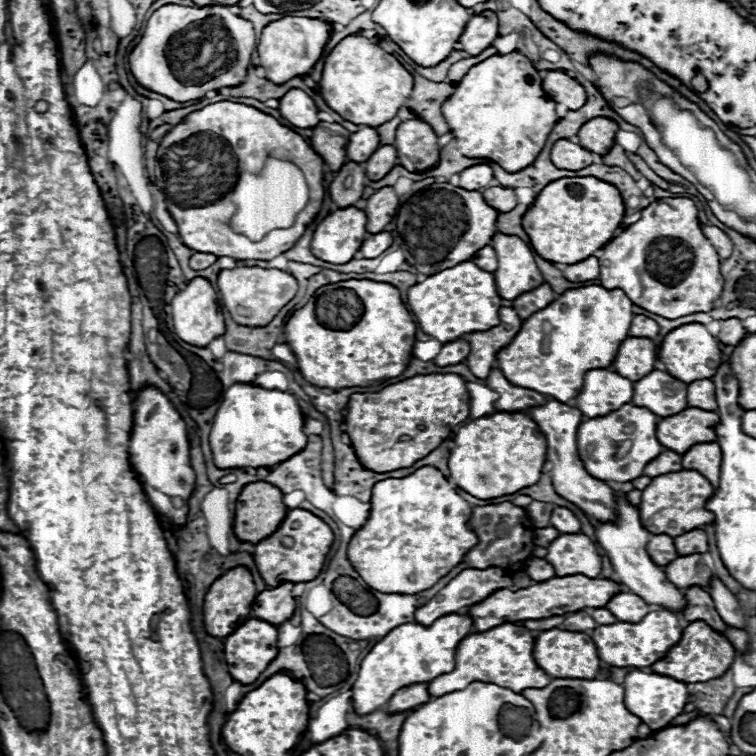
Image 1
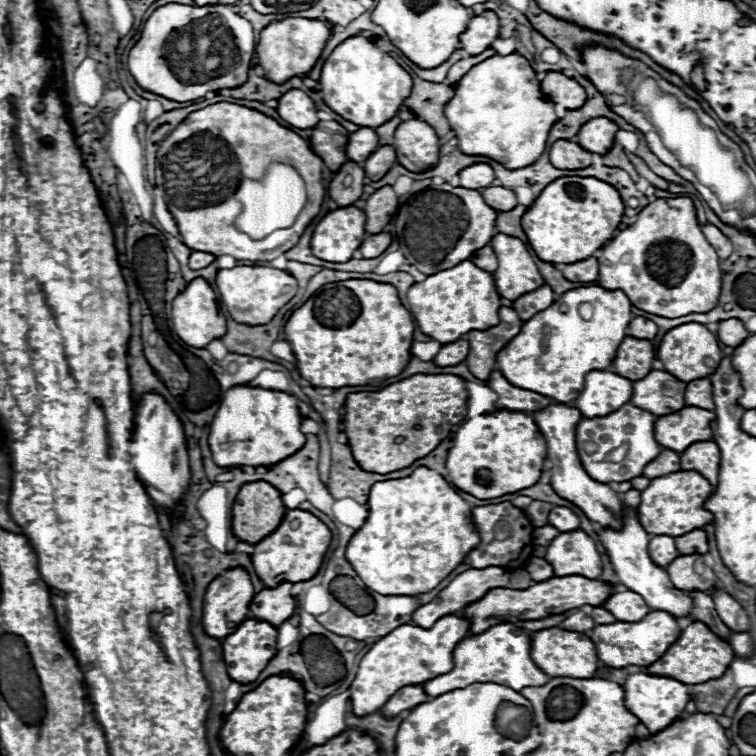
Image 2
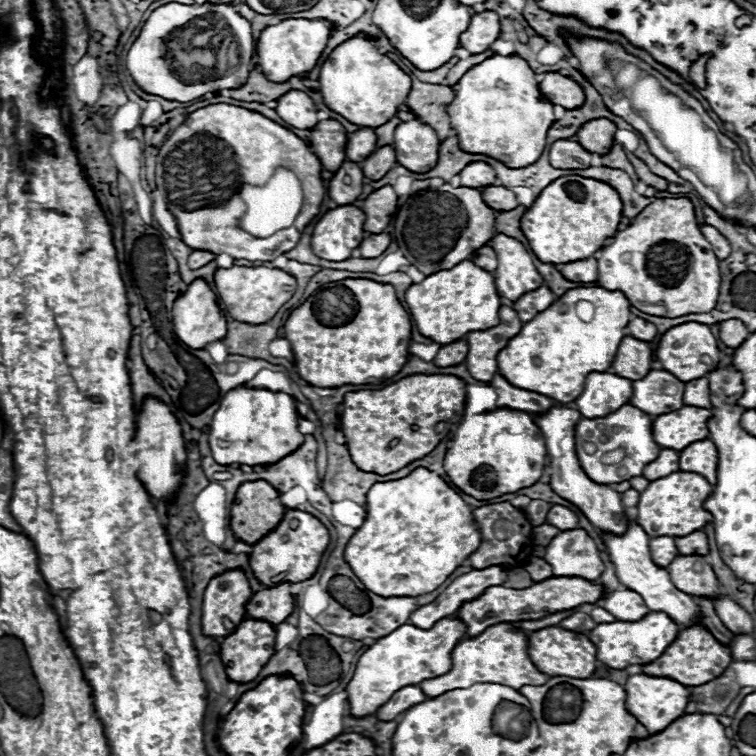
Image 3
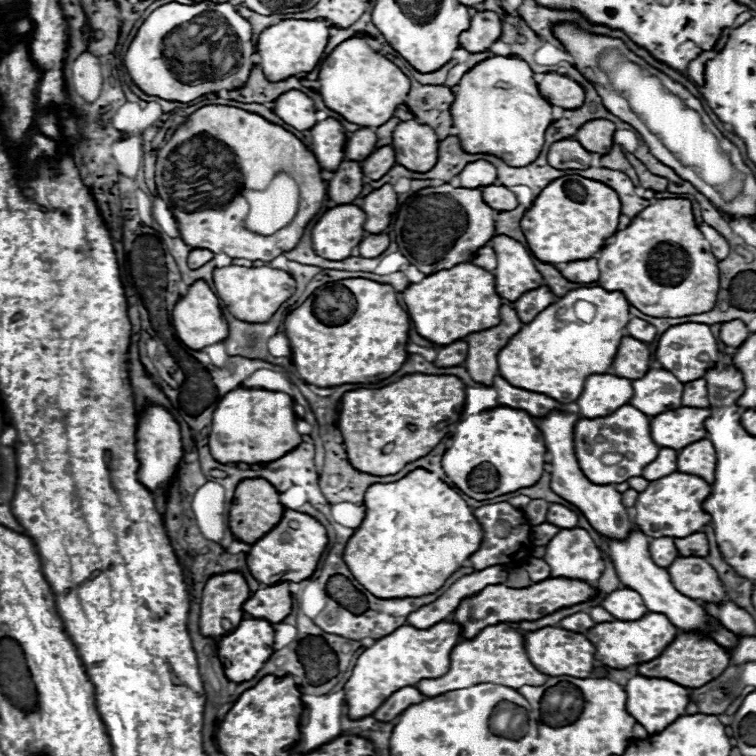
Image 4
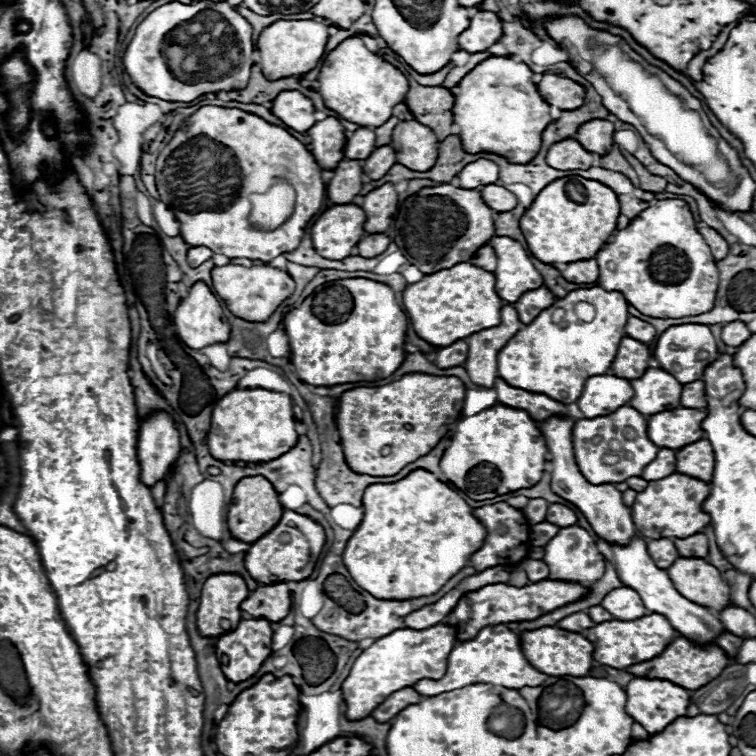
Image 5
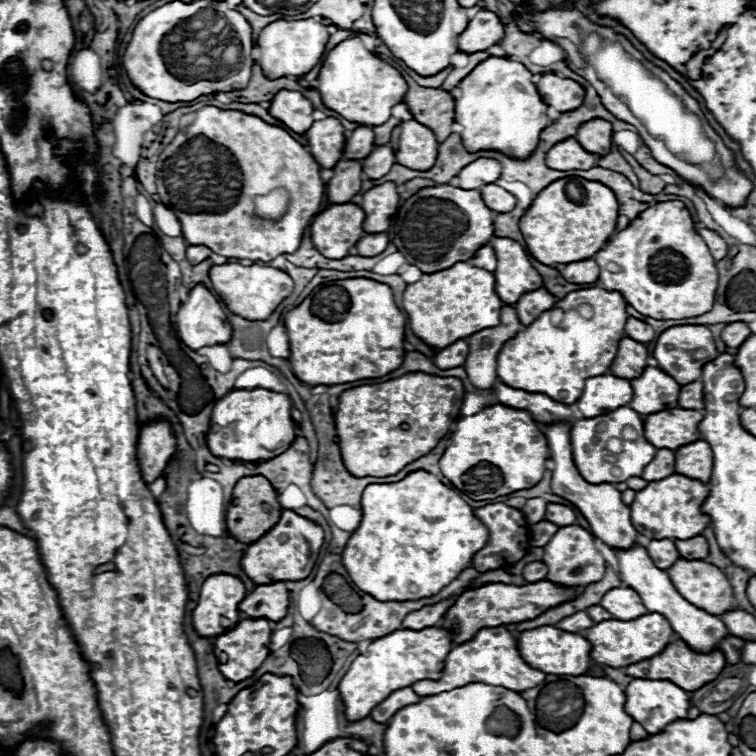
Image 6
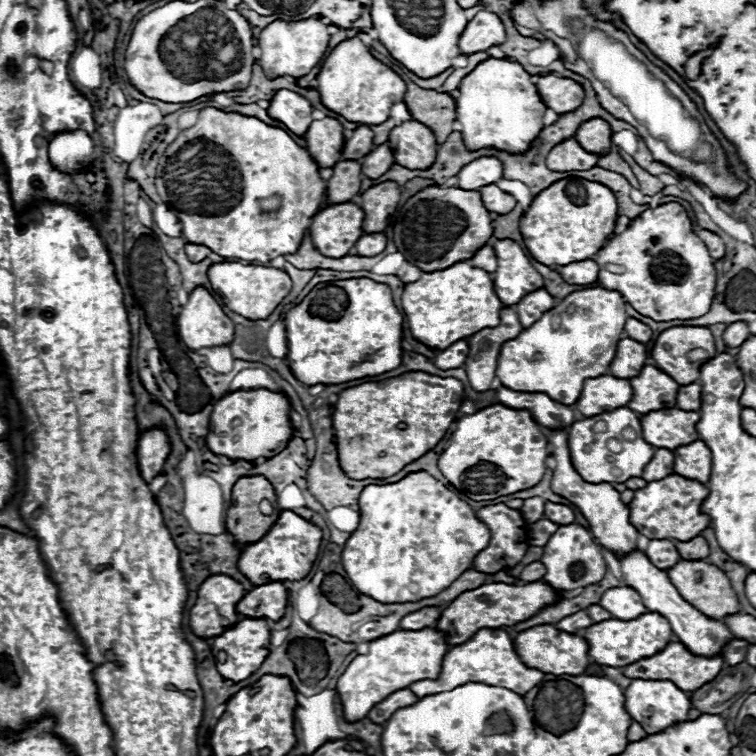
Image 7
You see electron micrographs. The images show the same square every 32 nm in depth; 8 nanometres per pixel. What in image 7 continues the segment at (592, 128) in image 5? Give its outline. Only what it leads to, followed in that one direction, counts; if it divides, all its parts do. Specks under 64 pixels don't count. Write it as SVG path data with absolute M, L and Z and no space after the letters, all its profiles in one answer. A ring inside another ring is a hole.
M592 118L588 122L584 122L578 132L574 134L574 138L580 142L580 146L584 146L584 150L592 150L594 154L608 154L612 148L612 128L606 120L602 118Z

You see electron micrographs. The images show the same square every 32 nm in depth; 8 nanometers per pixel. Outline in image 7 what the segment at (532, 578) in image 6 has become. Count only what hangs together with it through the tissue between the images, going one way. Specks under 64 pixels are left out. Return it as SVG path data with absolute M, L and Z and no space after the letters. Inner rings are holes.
M530 562L528 566L524 566L524 570L520 574L520 580L536 582L536 580L542 580L544 574L546 574L546 566L542 562Z

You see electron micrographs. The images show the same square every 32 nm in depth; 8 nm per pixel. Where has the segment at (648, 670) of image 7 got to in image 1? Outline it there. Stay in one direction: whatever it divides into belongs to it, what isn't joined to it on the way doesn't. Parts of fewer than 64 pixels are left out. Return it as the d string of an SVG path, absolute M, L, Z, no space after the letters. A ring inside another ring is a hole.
M696 620L684 628L680 642L672 646L662 660L652 664L652 672L670 676L680 682L708 682L712 678L722 676L732 666L734 658L736 658L736 648L732 646L732 642L726 636L712 630L706 622Z

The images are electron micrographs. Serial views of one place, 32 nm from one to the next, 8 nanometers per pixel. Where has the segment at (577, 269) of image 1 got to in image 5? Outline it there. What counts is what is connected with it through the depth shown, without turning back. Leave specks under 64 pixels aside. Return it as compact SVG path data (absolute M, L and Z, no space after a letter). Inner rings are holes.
M594 258L570 262L570 264L560 264L556 268L560 270L560 274L568 282L574 282L574 284L588 284L588 282L598 280L598 264L596 264Z

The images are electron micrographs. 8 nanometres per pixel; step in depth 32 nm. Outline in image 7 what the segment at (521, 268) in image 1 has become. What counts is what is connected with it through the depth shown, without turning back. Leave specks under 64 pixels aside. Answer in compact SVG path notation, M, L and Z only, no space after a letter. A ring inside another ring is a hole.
M510 238L492 244L498 268L494 272L494 292L504 306L514 306L522 296L542 288L542 276L532 268L522 246Z

